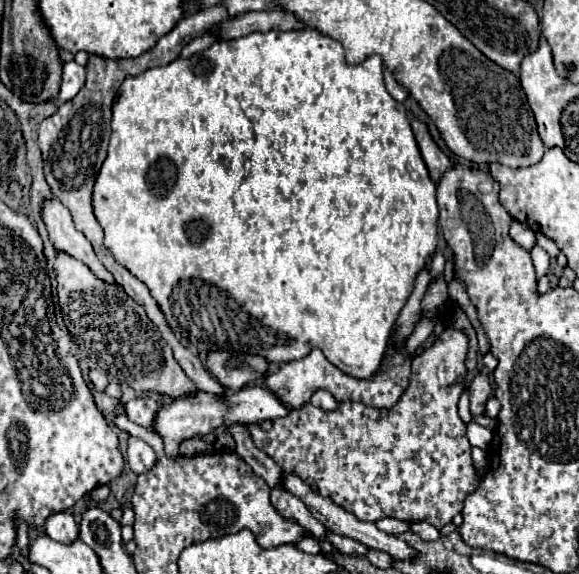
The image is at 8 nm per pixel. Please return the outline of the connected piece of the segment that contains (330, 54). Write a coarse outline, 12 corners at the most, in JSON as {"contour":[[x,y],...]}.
{"contour":[[384,64],[128,76],[92,206],[200,352],[380,368],[438,244]]}

